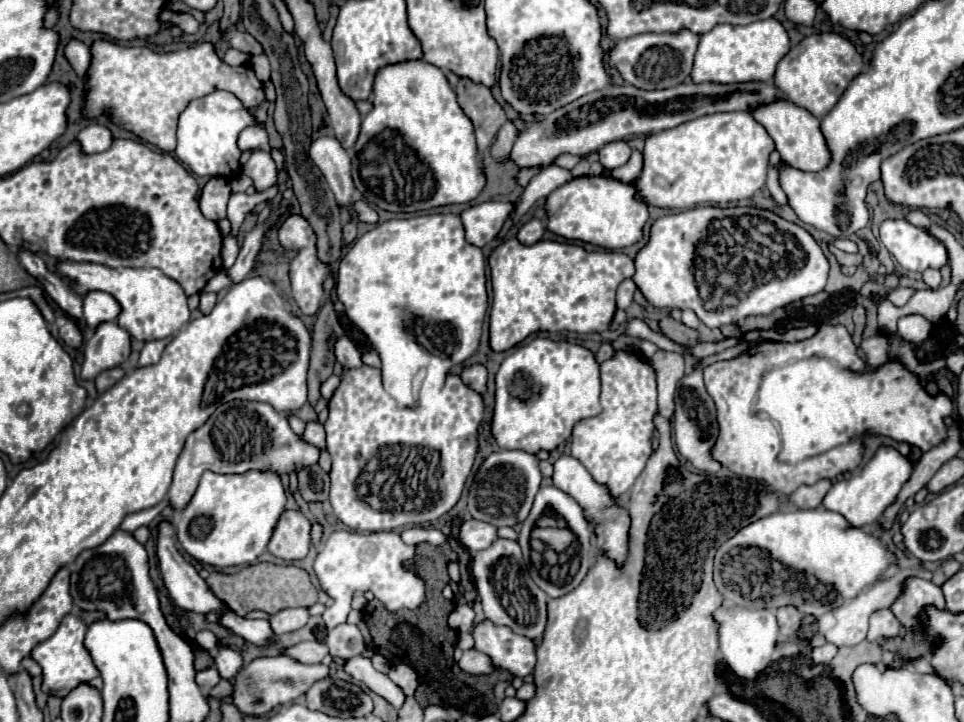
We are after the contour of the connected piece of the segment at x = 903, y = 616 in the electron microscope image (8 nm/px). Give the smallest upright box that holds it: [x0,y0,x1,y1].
[891,576,945,630]

